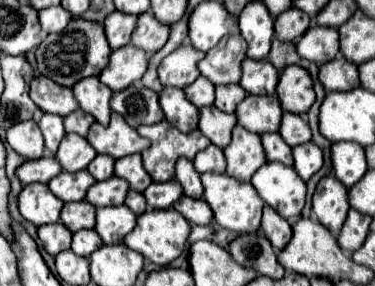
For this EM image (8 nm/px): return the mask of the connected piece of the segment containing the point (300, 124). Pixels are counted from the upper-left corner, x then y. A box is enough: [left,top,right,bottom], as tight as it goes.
[279,111,311,147]

